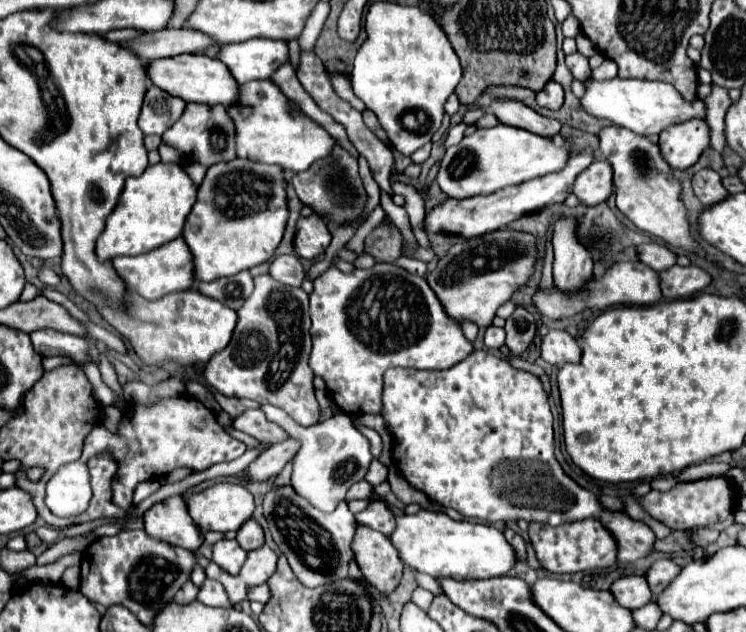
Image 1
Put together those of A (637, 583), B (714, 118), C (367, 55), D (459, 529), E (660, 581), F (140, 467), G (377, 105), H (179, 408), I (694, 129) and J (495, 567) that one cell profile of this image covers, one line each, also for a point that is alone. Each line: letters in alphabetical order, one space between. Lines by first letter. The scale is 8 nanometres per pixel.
A
B
C G
D J
E
F H
I

